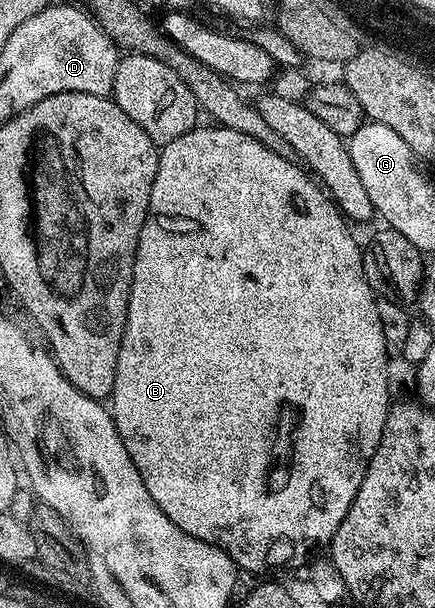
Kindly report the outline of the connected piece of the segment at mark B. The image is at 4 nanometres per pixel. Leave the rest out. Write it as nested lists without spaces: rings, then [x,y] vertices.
[[[196,126],[188,134],[180,134],[180,138],[161,145],[158,153],[156,182],[152,182],[150,209],[146,212],[146,221],[138,235],[134,277],[126,311],[126,333],[122,336],[120,354],[116,362],[114,395],[109,397],[108,408],[114,417],[114,425],[120,434],[120,442],[124,442],[124,450],[128,450],[128,458],[132,458],[132,462],[136,462],[136,470],[140,470],[140,478],[144,482],[148,494],[152,494],[152,502],[156,502],[156,506],[160,506],[160,510],[164,510],[164,514],[168,514],[168,518],[172,522],[176,522],[176,526],[180,526],[180,530],[184,530],[184,534],[192,534],[204,542],[224,549],[243,573],[262,572],[265,568],[282,568],[285,564],[298,564],[302,559],[305,561],[311,555],[309,552],[313,548],[318,548],[321,544],[322,547],[329,545],[340,522],[344,522],[344,514],[348,514],[348,510],[356,498],[356,490],[360,490],[360,482],[364,482],[368,462],[372,458],[372,454],[376,454],[376,446],[380,442],[386,419],[390,413],[392,397],[390,397],[390,372],[386,369],[388,357],[384,346],[384,329],[380,326],[380,314],[376,311],[376,293],[364,274],[363,245],[361,243],[358,245],[357,238],[350,233],[351,225],[342,215],[337,204],[324,191],[323,185],[301,163],[287,162],[284,158],[280,158],[280,154],[268,150],[268,146],[264,146],[259,140],[248,134],[240,134],[236,130],[228,130],[221,126],[202,127]]]

